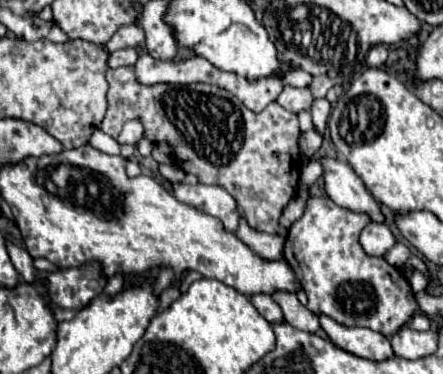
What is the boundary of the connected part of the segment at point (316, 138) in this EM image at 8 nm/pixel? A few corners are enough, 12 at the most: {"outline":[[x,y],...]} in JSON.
{"outline":[[318,130],[300,134],[298,146],[306,158],[312,158],[322,144]]}

